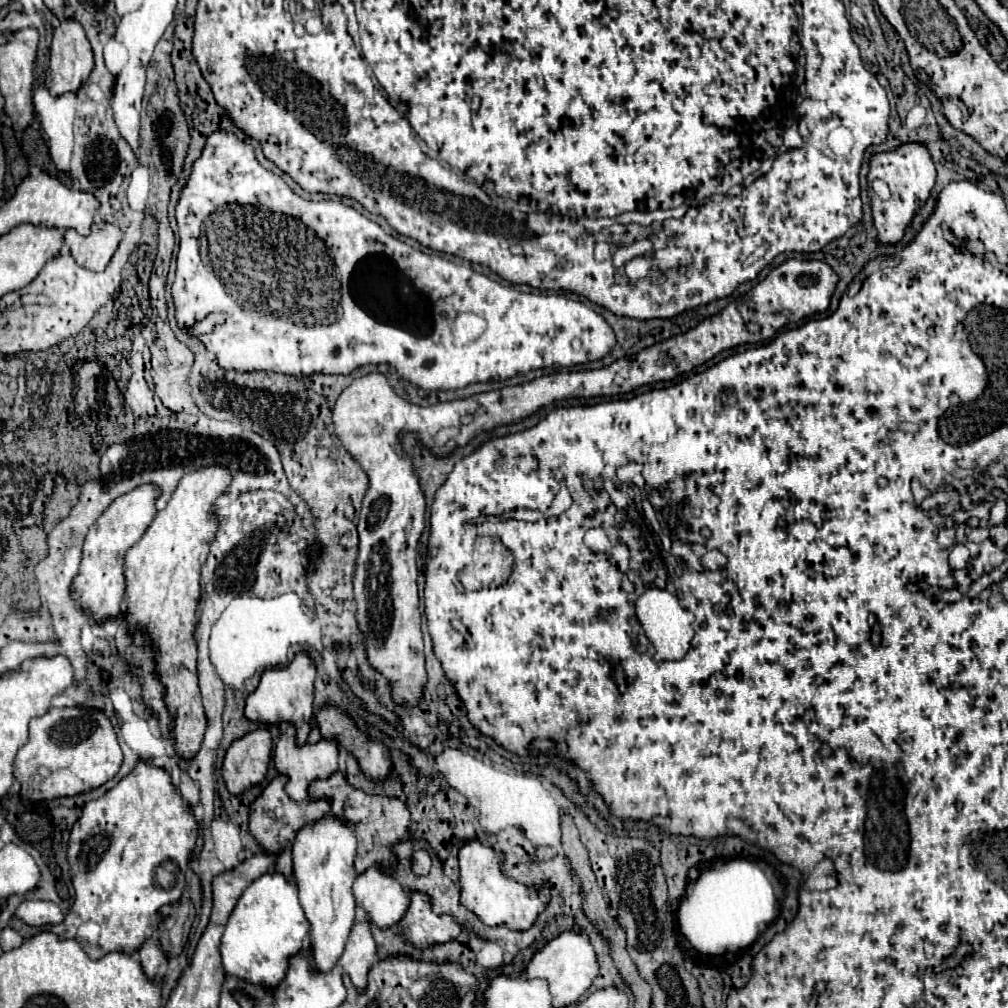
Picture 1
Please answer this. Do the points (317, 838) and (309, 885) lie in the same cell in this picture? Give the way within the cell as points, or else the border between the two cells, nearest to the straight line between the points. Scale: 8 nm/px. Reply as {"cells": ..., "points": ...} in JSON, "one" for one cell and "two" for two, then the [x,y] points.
{"cells":"one","points":[[315,862]]}

